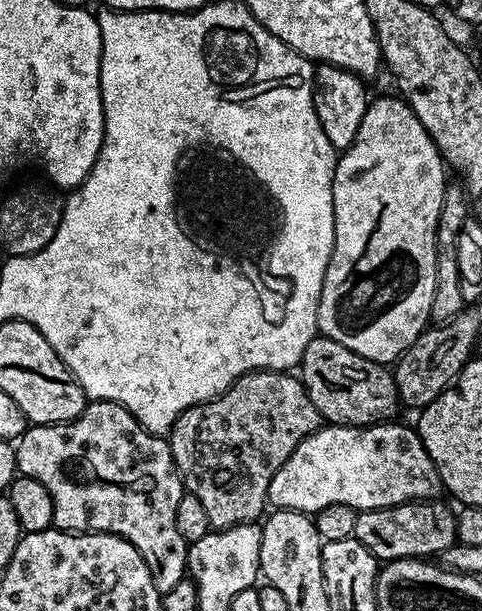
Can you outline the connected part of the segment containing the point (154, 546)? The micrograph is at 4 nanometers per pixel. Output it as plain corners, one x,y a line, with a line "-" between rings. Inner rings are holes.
94,400
82,409
82,414
76,416
76,420
72,420
71,422
57,422
51,426
31,425
22,433
21,438
17,439
16,453
18,455
18,474
31,478
32,480
40,480
40,484
44,484
44,488
48,488
48,496
52,496
54,526
57,527
57,529
67,532
118,534
124,540
128,540
140,552
144,564
148,564
148,572
152,576
152,584
156,584
156,588
161,595
175,588
176,584
179,584
182,578
187,577
186,547
188,544
184,540
184,536
180,536
180,528
176,528
176,504
180,504
184,493
182,477
178,474
176,464
172,460
169,441
167,441
165,437
148,433
146,429
134,419
132,412
128,412
128,408
124,408
115,402
100,402

